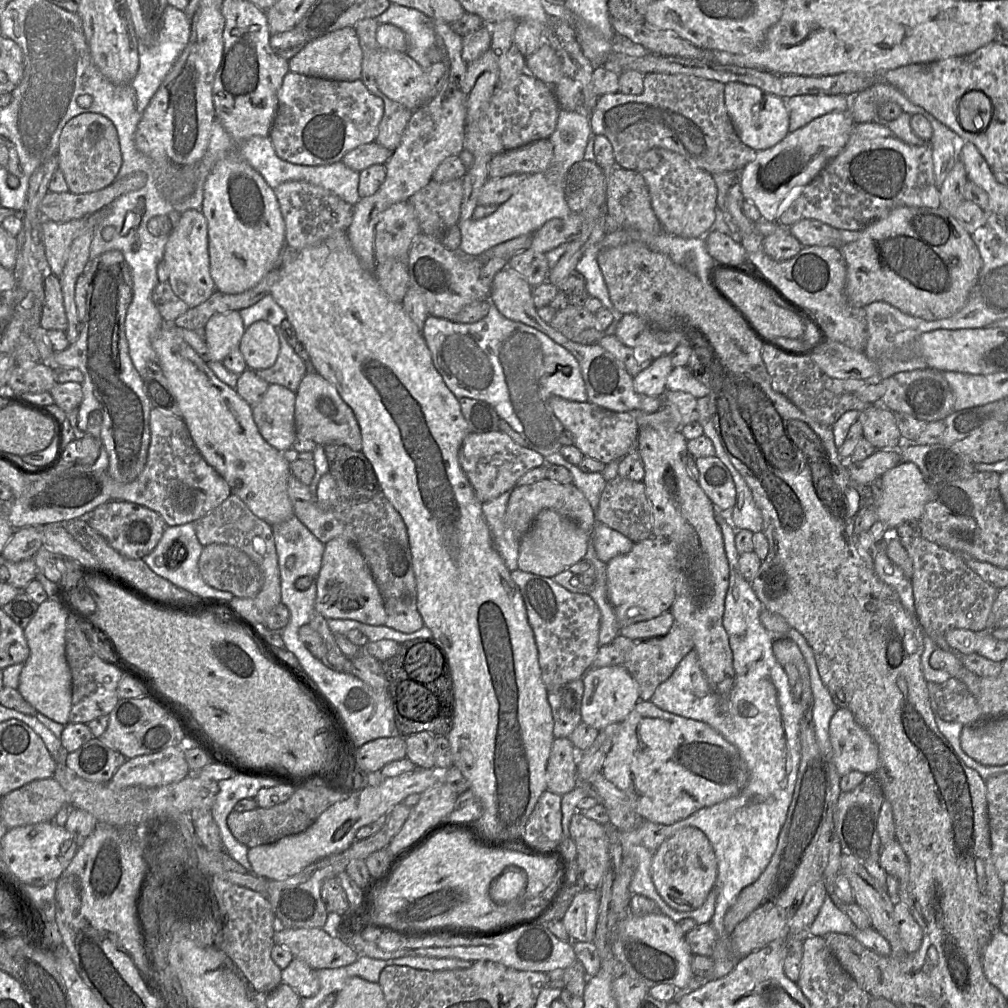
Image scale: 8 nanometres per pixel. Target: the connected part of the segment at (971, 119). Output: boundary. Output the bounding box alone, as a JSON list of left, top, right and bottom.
[958,91,992,132]

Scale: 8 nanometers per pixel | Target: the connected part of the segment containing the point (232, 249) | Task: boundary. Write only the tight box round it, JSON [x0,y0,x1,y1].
[201,148,286,294]

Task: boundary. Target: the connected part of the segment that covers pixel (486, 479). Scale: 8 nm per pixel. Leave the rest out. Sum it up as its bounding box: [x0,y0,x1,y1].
[458,430,546,503]

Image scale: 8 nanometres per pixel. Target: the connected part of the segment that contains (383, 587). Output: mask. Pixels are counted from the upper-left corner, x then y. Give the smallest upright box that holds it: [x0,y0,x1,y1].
[288,476,423,634]

